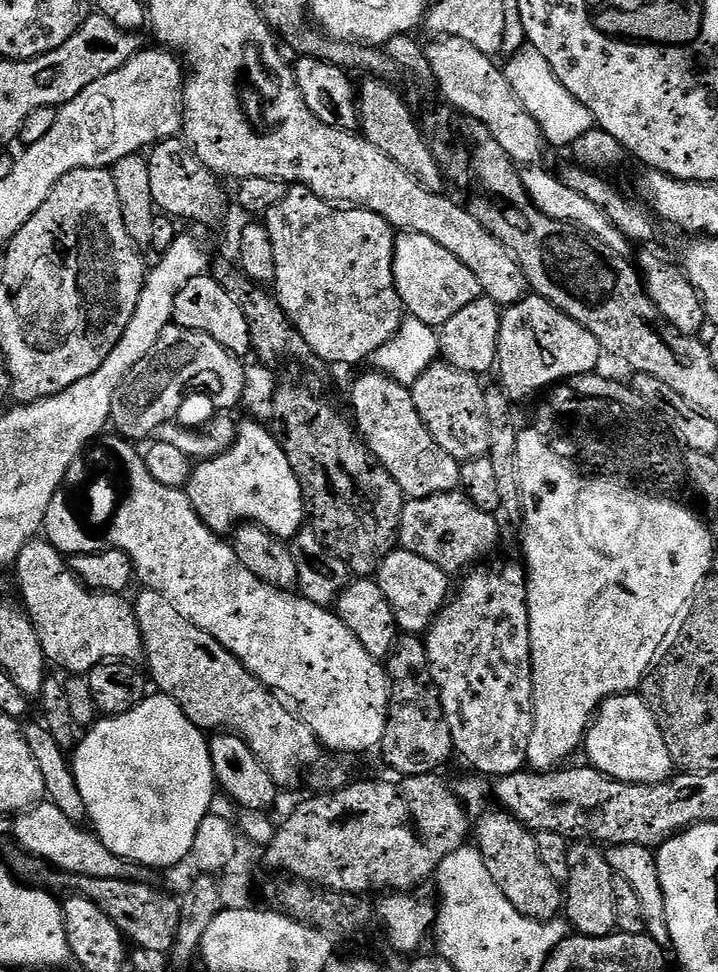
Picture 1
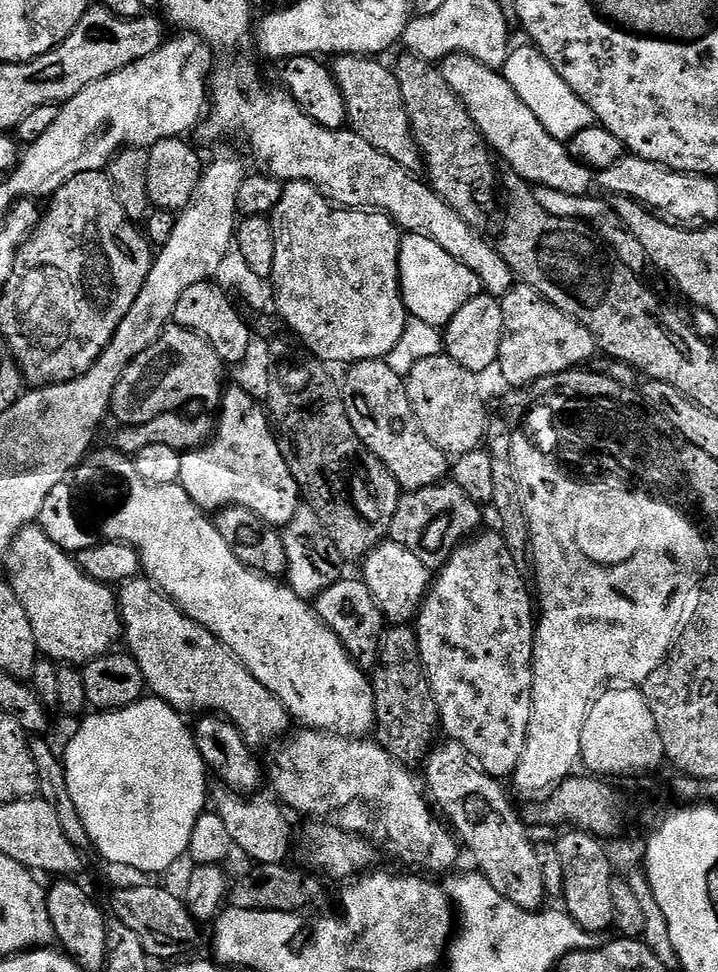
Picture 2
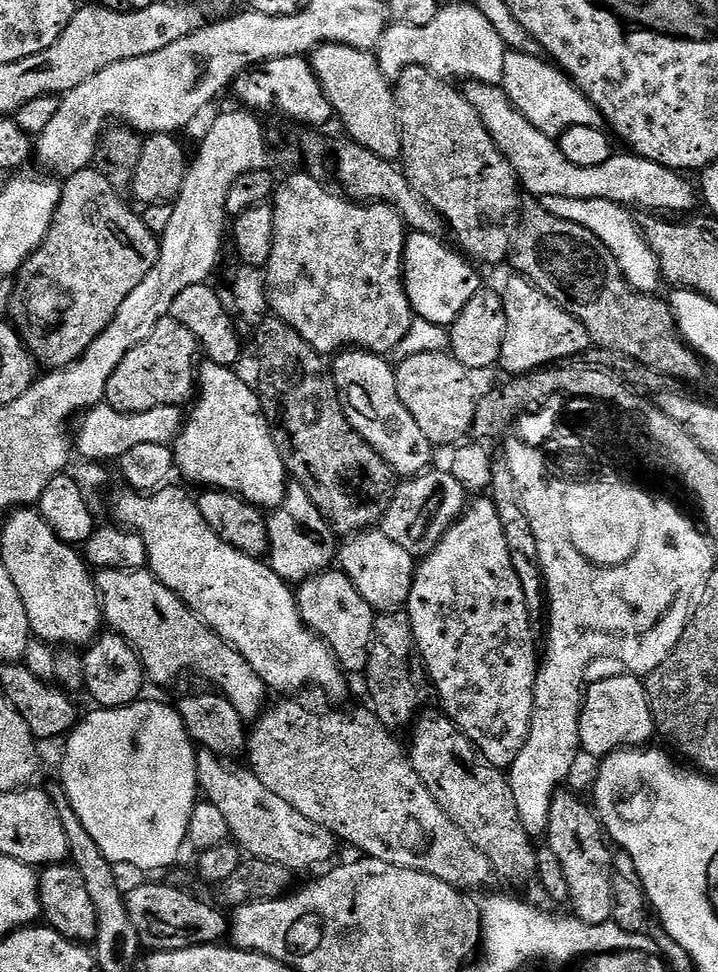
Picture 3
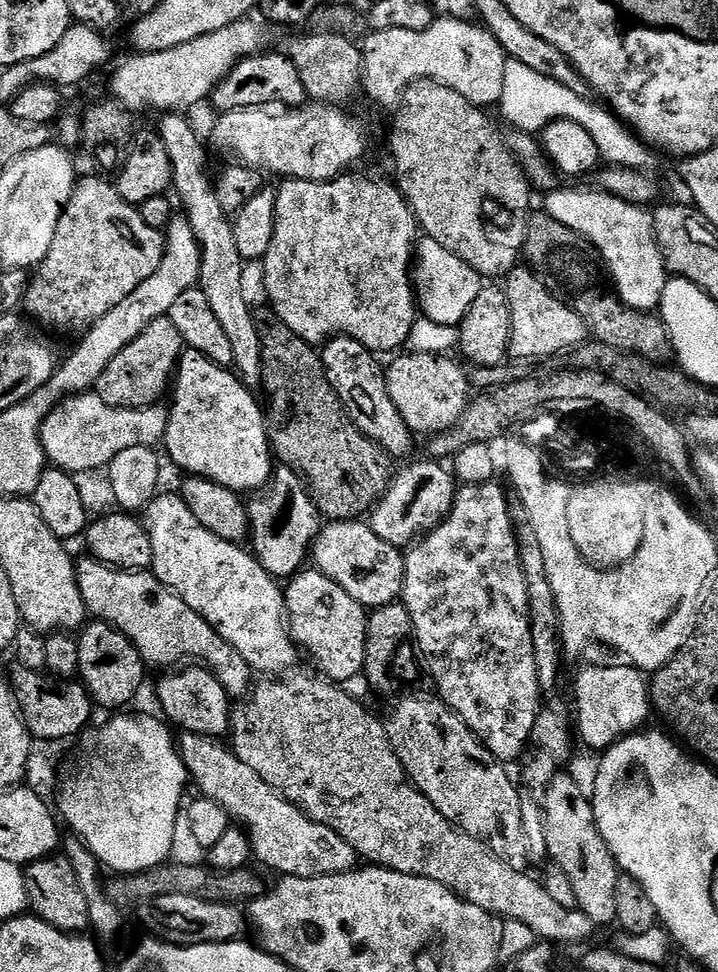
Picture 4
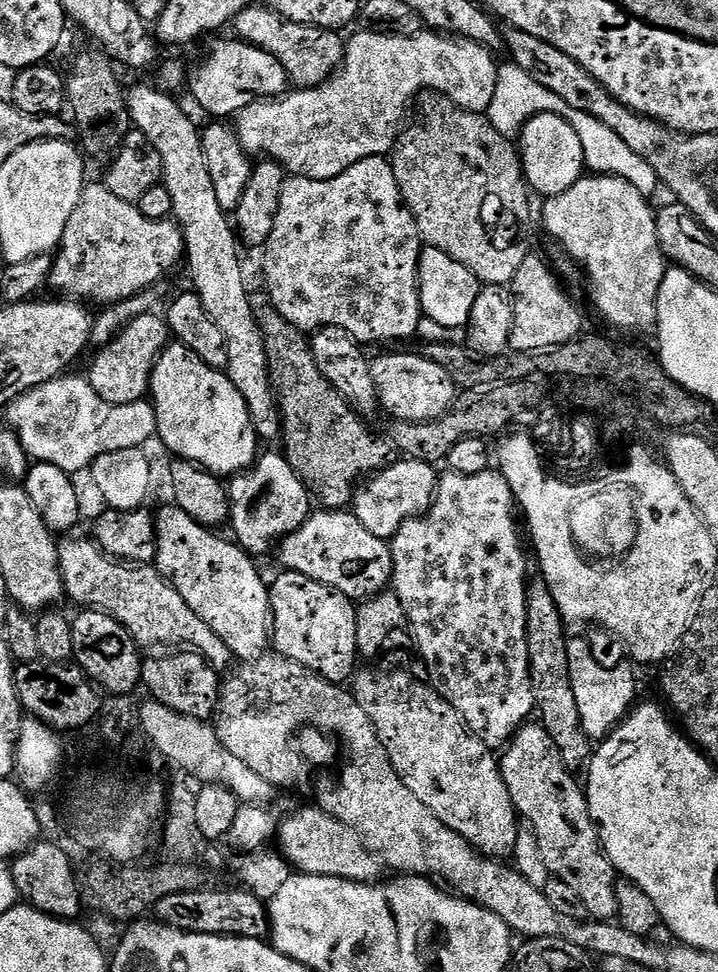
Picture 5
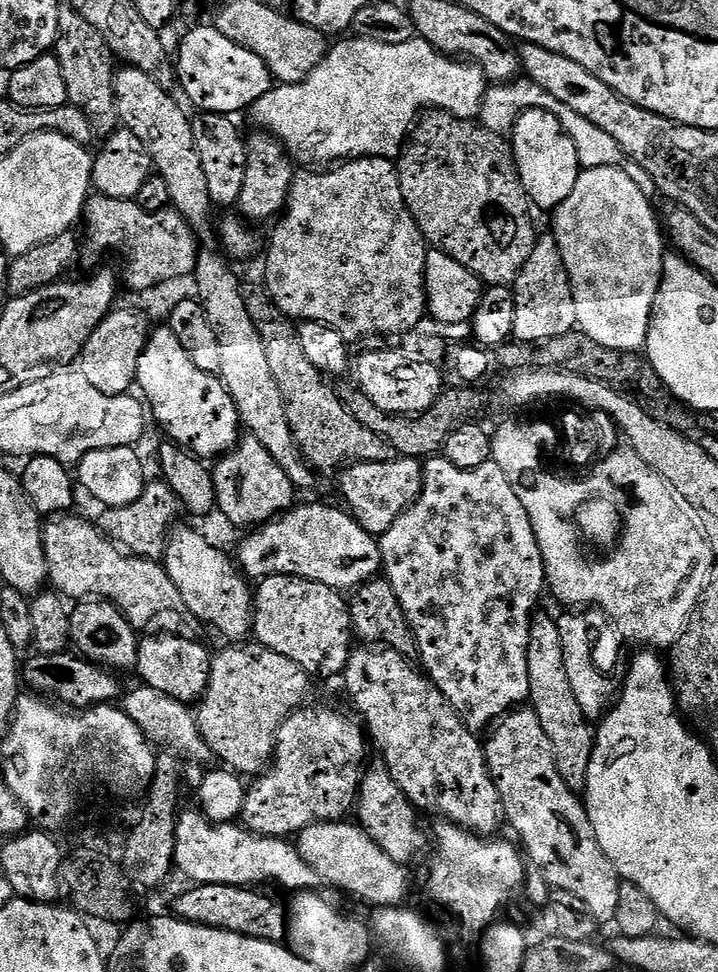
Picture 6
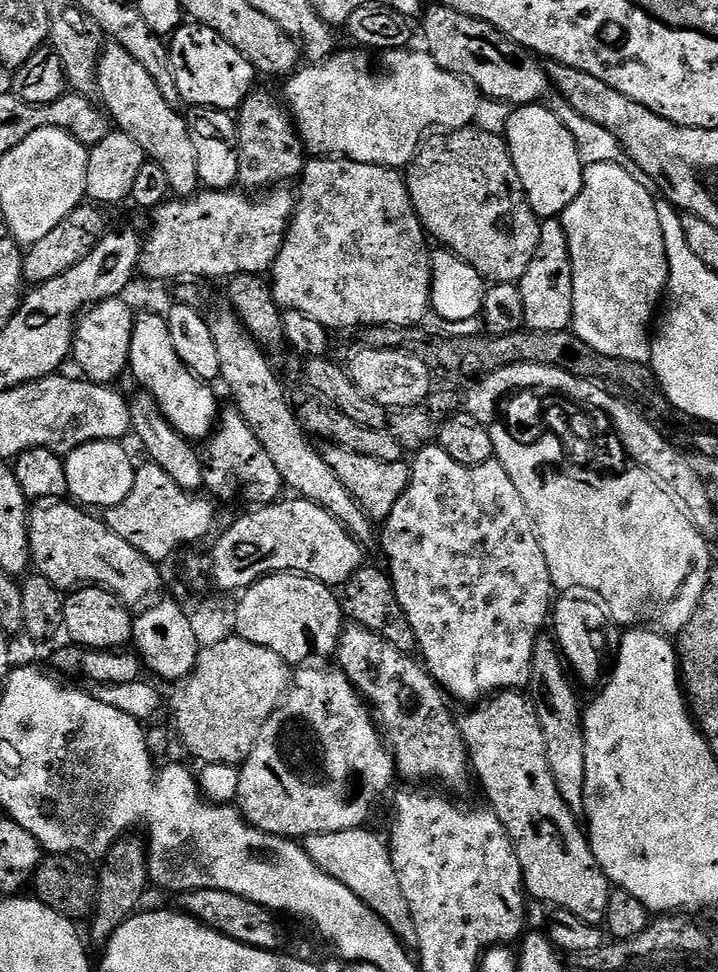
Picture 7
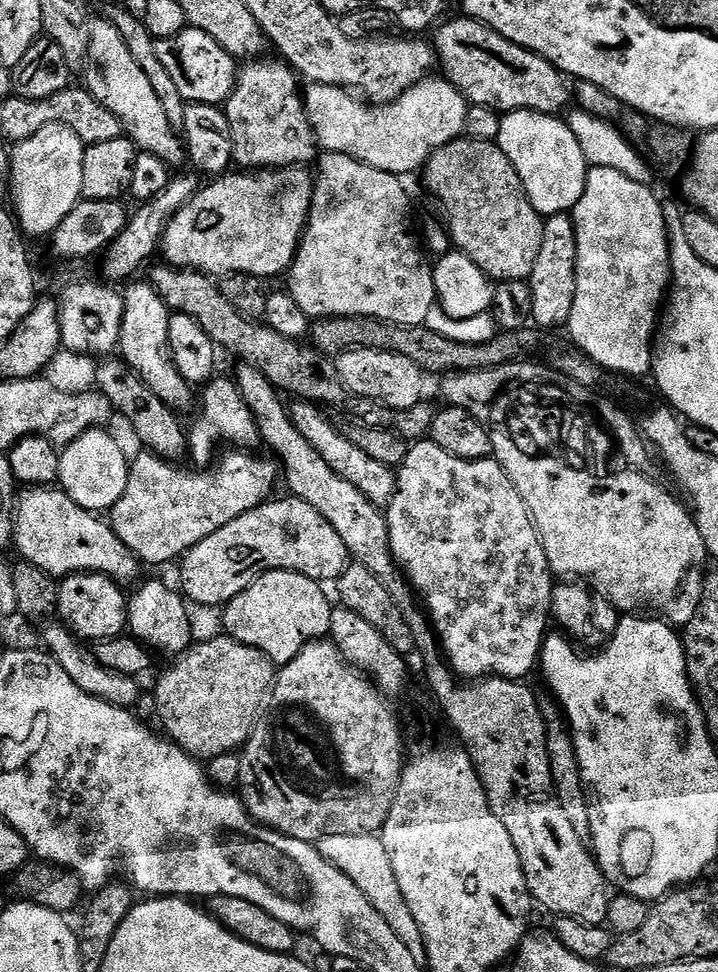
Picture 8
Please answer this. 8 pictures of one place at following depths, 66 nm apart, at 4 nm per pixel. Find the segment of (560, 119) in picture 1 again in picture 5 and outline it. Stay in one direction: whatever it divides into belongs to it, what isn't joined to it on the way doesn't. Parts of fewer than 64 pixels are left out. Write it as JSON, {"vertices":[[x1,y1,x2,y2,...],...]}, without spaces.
{"vertices":[[511,62,501,63,496,73,496,85,494,86,494,102,490,102,486,113,488,121,498,130,498,134,509,138,519,137,523,128,536,115,556,114,565,119,574,128,575,133,582,140,582,148,585,151,587,171,601,176,617,176,626,182,633,184,645,198,652,198,658,189,656,171,634,152,610,126,602,126,598,118,586,114,582,110,574,110,574,106,566,106,558,94,546,90,539,82,534,82,526,70,522,70,517,64]]}

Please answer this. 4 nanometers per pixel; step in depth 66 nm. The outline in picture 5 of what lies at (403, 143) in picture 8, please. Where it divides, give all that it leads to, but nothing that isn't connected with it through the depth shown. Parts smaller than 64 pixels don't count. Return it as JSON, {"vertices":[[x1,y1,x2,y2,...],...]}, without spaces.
{"vertices":[[422,30,417,36,353,32,344,45,343,62,326,82,317,88,301,88,279,98,259,100,236,113,236,136,249,156,274,160,283,166,285,173,293,176,329,180,371,156,387,157,395,148,396,138,402,131,408,103,410,108,421,92,438,92,454,101,458,107,481,114,487,113,490,102,494,102,497,57,473,40,461,40,435,30]]}

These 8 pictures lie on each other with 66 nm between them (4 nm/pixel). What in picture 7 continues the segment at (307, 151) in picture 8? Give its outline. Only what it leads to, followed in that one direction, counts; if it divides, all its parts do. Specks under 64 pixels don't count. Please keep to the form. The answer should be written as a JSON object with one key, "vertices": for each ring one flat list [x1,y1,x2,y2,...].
{"vertices":[[254,90,244,100,236,116,236,129,240,143,240,184,245,189,271,190,295,181,303,173,306,149,296,133,296,125,285,101,272,92]]}

